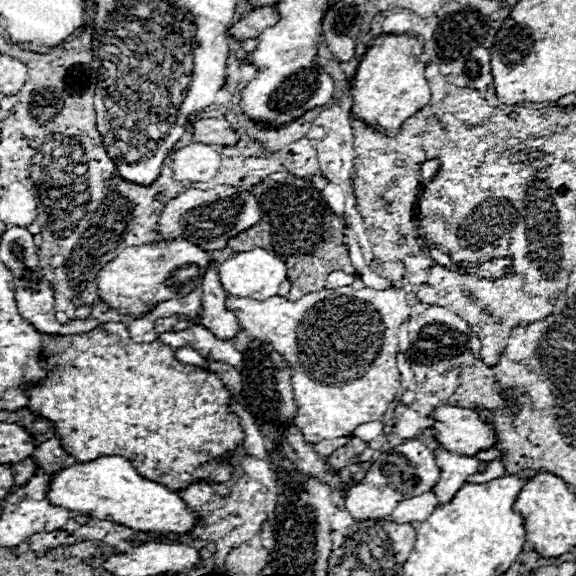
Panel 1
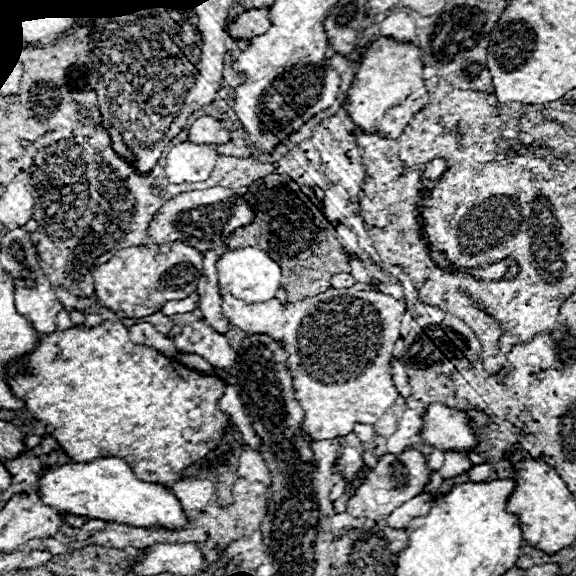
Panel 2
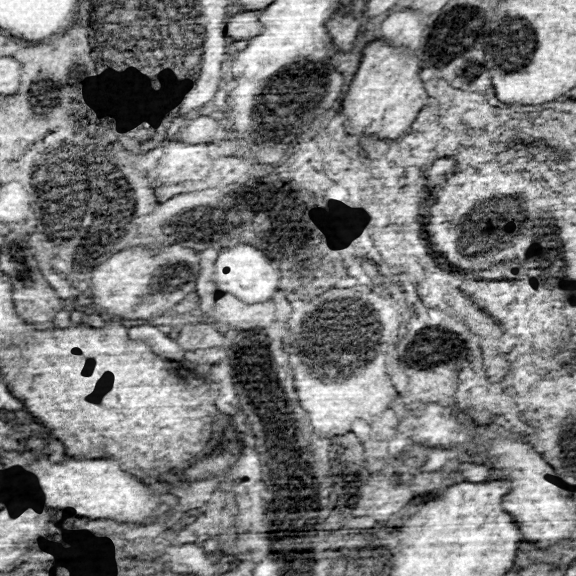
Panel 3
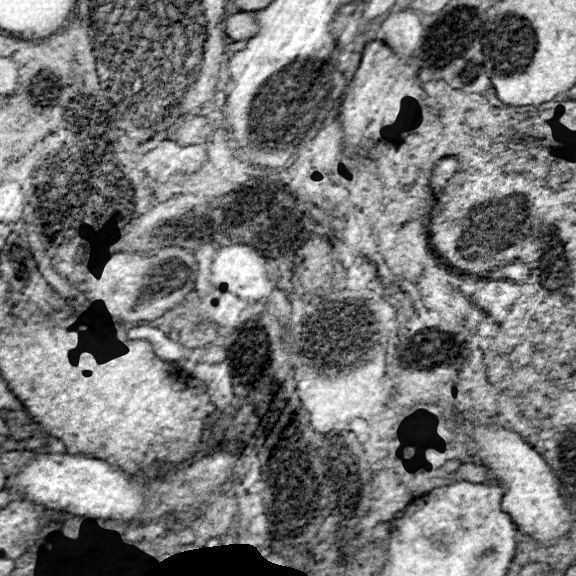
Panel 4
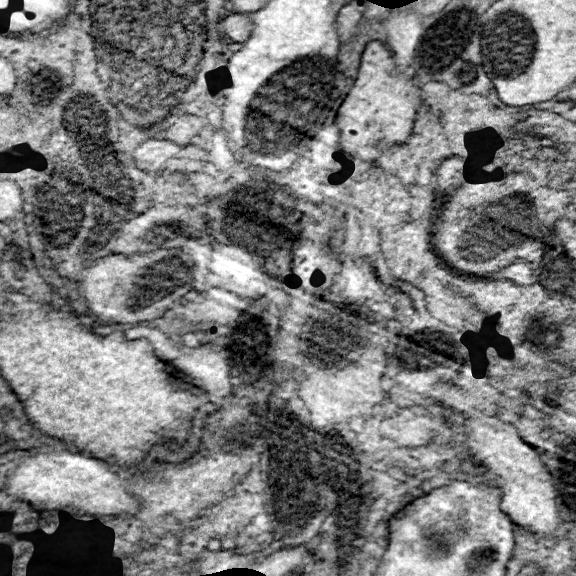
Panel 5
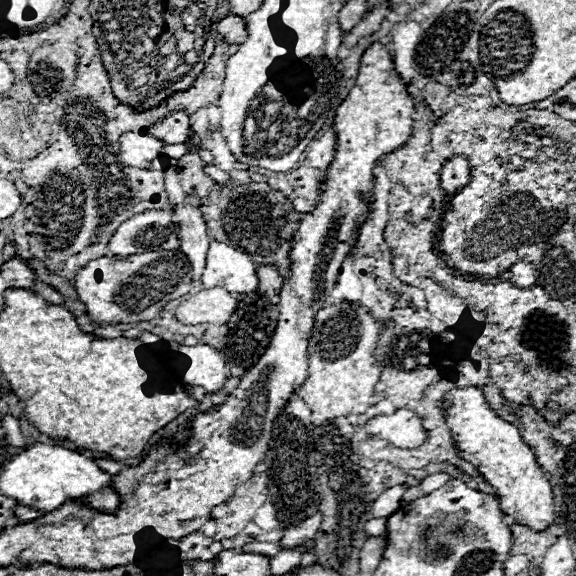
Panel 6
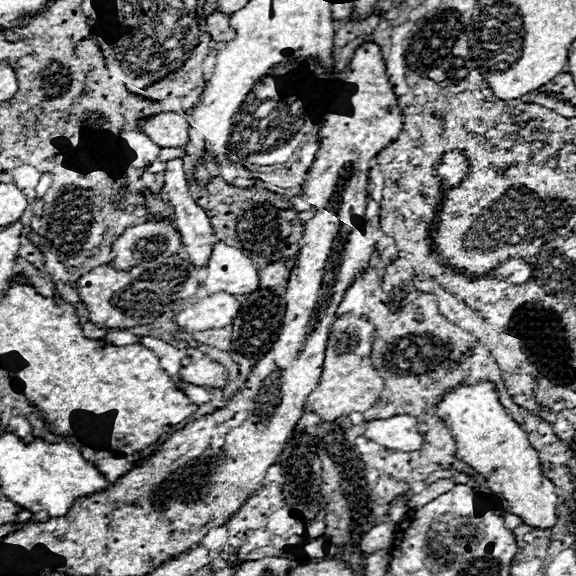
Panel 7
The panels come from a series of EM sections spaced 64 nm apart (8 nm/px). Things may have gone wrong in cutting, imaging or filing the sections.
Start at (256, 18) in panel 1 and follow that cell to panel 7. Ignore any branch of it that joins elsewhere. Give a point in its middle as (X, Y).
(217, 26)

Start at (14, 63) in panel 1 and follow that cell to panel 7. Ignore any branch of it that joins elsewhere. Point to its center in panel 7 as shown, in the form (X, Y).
(0, 83)

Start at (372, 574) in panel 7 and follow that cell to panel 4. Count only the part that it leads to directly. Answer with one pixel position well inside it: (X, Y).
(381, 533)

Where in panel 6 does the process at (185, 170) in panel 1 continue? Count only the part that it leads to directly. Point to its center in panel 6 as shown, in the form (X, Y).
(137, 148)

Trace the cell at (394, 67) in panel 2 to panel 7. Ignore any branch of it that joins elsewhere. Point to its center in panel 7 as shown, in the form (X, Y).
(198, 480)

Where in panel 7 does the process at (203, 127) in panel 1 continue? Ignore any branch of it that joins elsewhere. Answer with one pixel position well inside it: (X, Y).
(167, 130)

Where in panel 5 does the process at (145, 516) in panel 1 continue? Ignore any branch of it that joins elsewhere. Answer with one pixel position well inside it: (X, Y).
(52, 480)

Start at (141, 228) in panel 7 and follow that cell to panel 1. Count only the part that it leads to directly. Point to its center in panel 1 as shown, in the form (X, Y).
(209, 218)

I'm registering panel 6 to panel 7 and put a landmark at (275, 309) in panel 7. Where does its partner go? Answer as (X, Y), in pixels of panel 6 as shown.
(266, 304)

